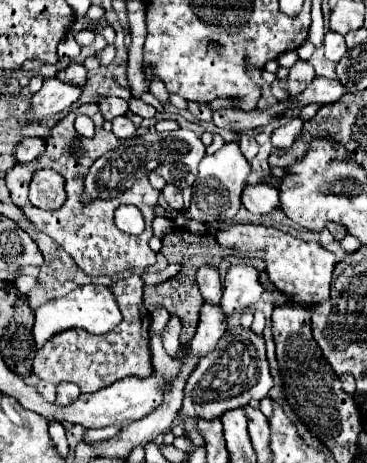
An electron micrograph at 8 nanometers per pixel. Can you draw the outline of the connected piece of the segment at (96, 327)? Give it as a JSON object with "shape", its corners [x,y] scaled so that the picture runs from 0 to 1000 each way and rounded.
{"shape":[[[226,616],[177,641],[161,641],[161,646],[144,646],[144,650],[112,659],[95,672],[95,706],[87,711],[87,724],[95,745],[106,754],[134,728],[144,728],[150,719],[166,719],[177,711],[215,706],[243,719],[281,724],[281,719],[297,719],[324,698],[330,698],[330,672],[324,672],[319,646],[308,641],[308,633],[297,633],[297,620],[292,616]]]}

